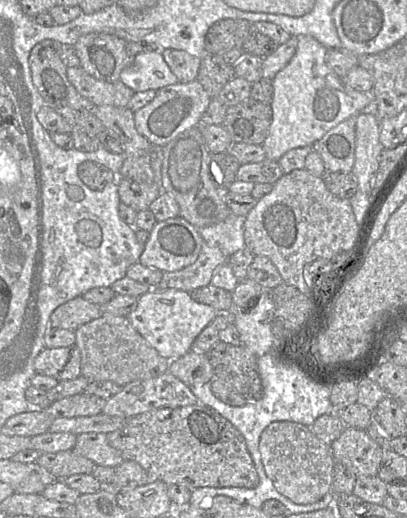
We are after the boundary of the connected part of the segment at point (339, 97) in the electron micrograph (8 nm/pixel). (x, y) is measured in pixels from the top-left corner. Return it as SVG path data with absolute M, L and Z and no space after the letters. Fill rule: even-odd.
M299 36L297 50L290 62L271 80L273 86L272 123L263 143L266 159L278 162L289 150L312 147L328 131L342 121L356 117L373 101L373 93L360 92L346 86L326 63L328 48L311 36Z

